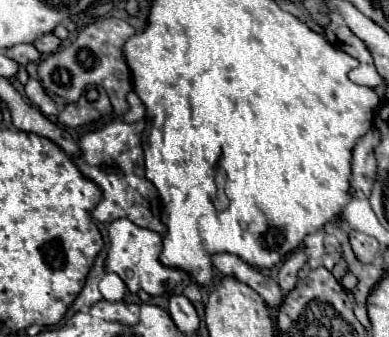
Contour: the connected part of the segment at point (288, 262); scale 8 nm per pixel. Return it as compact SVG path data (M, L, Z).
M302 250L300 252L292 252L284 260L284 264L282 264L280 272L278 272L278 284L280 284L280 288L284 292L288 292L288 290L292 290L292 286L296 286L296 282L298 282L298 270L304 264L306 264L306 254Z

